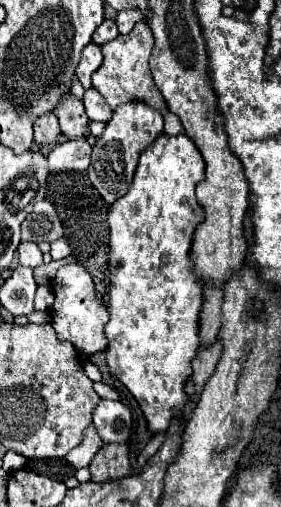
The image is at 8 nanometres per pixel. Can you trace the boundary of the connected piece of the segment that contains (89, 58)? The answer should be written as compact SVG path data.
M88 44L88 46L82 50L80 64L76 66L76 78L80 80L80 84L82 84L84 88L90 88L90 86L92 86L90 76L100 68L100 64L102 64L102 52L100 52L100 46Z

